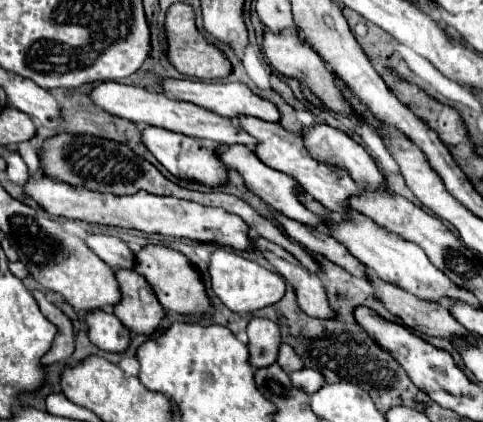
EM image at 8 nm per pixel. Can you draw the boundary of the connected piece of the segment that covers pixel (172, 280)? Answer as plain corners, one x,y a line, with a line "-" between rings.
147,244
139,252
135,252
135,268
133,270
137,270
141,276
145,276
145,280
149,282
149,286
153,288
155,296
159,298
159,302
165,310
173,310
177,314
187,314
187,316
211,314
211,302
205,294
201,276
181,252
167,248
167,246

